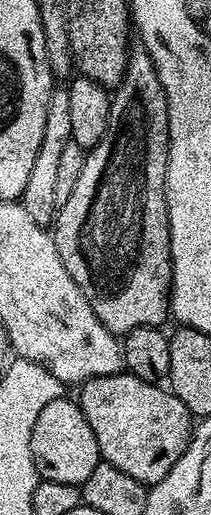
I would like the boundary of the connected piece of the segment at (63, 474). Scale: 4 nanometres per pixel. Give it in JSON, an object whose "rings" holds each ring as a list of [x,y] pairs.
{"rings":[[[68,397],[50,401],[50,405],[38,413],[38,421],[34,421],[34,433],[30,433],[30,453],[40,479],[62,481],[75,487],[80,487],[86,477],[90,477],[94,465],[102,461],[90,421],[86,421],[79,402],[72,400],[71,403]]]}

